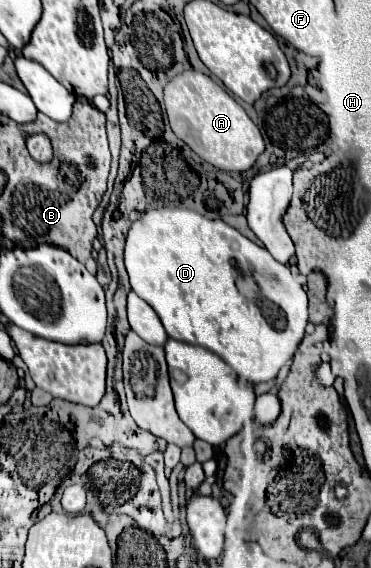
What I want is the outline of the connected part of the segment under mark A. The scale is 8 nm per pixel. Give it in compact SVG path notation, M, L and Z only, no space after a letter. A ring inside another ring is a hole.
M186 70L172 78L164 88L164 104L174 134L202 160L220 170L246 172L264 152L264 138L246 110L218 82L202 72Z

